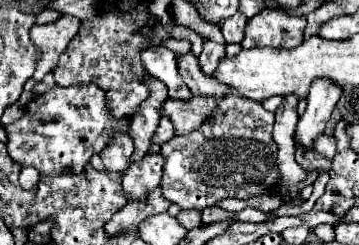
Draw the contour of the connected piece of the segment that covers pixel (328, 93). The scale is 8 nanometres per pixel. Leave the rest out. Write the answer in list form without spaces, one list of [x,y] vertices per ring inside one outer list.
[[[316,79],[310,87],[310,93],[306,97],[308,107],[306,113],[300,115],[294,141],[298,147],[306,147],[310,151],[314,147],[314,139],[324,133],[326,123],[330,121],[332,109],[336,107],[338,99],[342,95],[342,89],[328,79]]]

